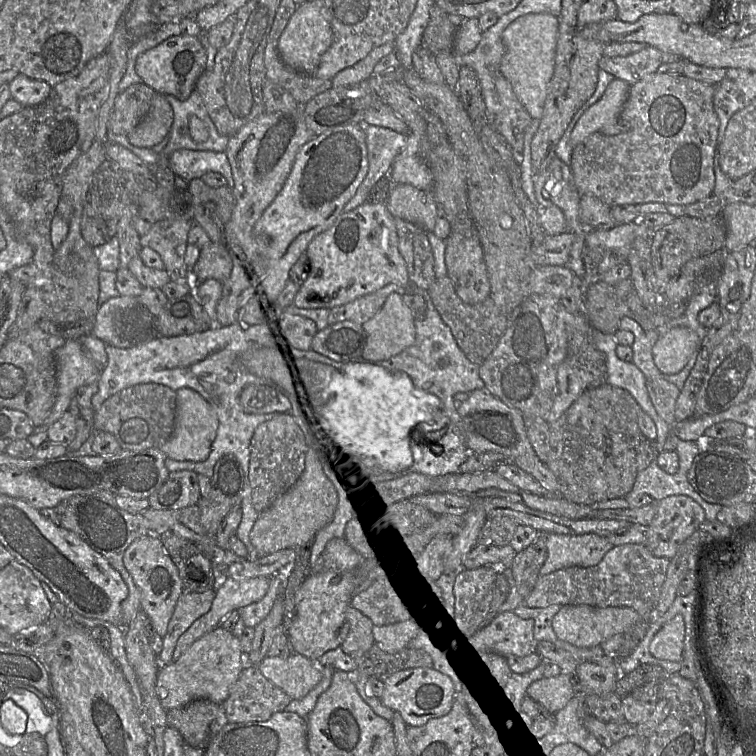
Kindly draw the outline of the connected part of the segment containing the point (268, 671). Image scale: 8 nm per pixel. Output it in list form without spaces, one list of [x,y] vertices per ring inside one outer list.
[[[295,652],[287,657],[266,656],[256,666],[269,681],[286,692],[291,699],[303,698],[322,678],[317,661]]]

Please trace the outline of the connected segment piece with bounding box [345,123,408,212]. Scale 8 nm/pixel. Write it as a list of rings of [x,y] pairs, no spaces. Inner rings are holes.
[[[361,123],[366,134],[368,149],[368,173],[356,194],[348,202],[345,212],[367,201],[371,188],[384,176],[389,176],[399,152],[406,145],[408,136],[392,128]]]

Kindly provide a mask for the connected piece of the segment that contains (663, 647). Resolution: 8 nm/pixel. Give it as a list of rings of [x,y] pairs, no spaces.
[[[677,618],[653,638],[649,647],[651,655],[659,660],[681,663],[685,636],[685,621]]]

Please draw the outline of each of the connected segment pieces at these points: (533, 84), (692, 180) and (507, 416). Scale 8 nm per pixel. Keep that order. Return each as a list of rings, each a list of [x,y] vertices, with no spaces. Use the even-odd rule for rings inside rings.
[[[528,13],[516,18],[502,33],[505,53],[499,73],[510,83],[532,119],[541,119],[549,83],[553,77],[558,40],[559,17],[550,13]]]
[[[655,72],[647,75],[635,84],[630,86],[627,101],[620,113],[620,132],[613,136],[596,132],[586,138],[582,143],[573,148],[570,169],[576,189],[581,196],[594,196],[609,207],[628,204],[645,204],[651,202],[688,205],[709,197],[714,190],[714,156],[717,150],[717,139],[719,130],[719,118],[713,105],[715,85],[694,80],[682,75],[672,75]]]
[[[476,390],[457,407],[457,412],[465,444],[470,453],[500,454],[508,462],[532,476],[549,493],[561,496],[561,485],[552,471],[536,456],[527,436],[525,418],[518,410],[507,406],[486,390]]]

